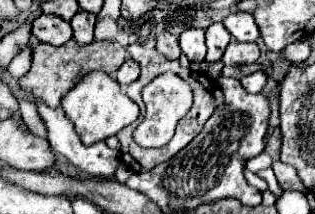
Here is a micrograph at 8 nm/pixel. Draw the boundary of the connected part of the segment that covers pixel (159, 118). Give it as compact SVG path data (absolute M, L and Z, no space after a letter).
M165 72L161 76L157 76L153 82L149 82L145 88L143 88L143 102L145 102L145 108L147 108L147 114L143 118L143 122L135 128L133 132L133 140L141 146L141 148L161 148L165 146L171 138L173 138L173 132L175 132L175 126L177 122L189 112L191 104L193 104L193 96L191 96L191 88L189 84L179 78L177 74L173 72Z

